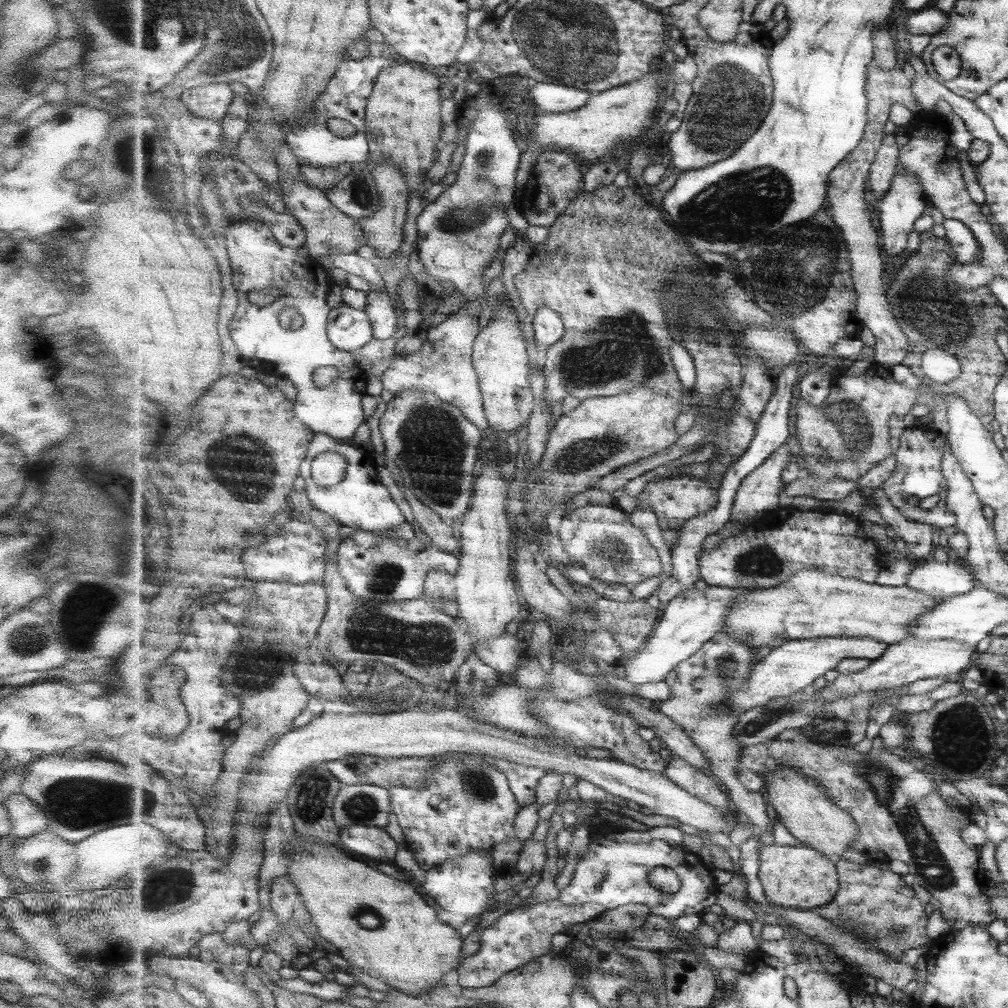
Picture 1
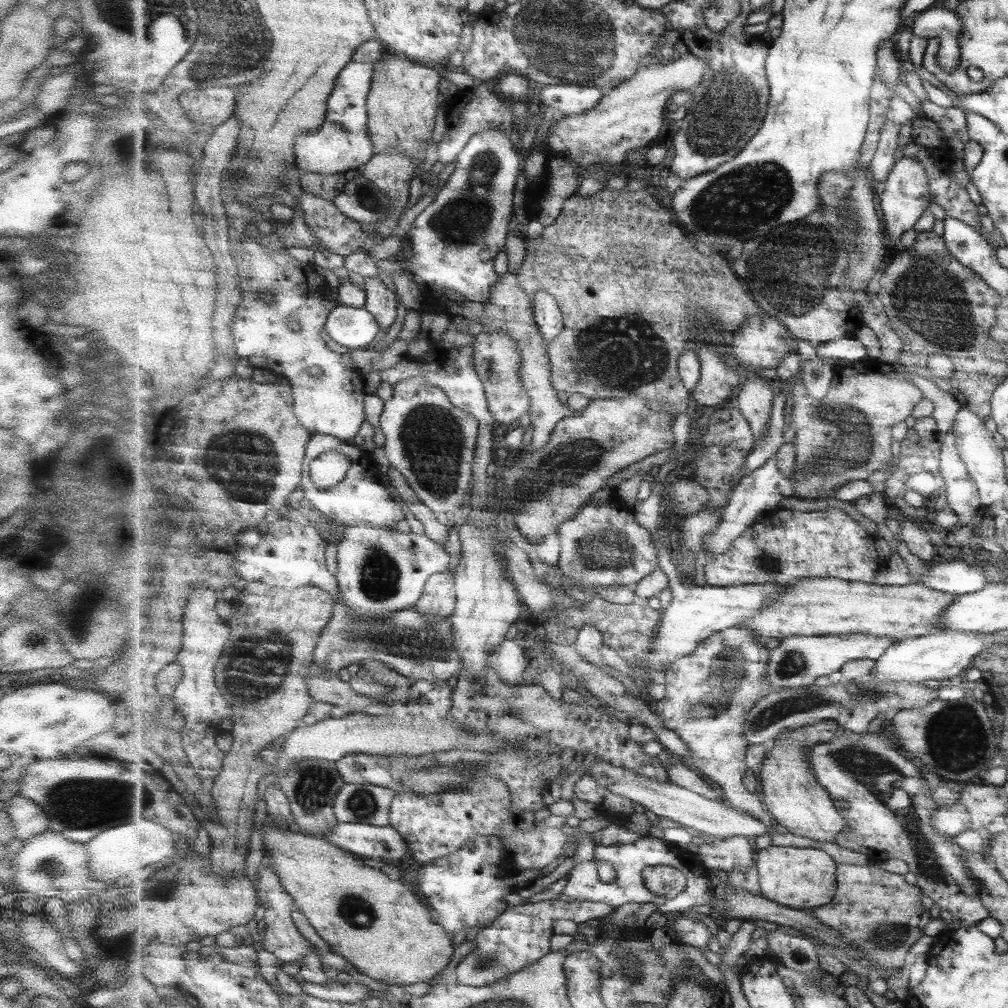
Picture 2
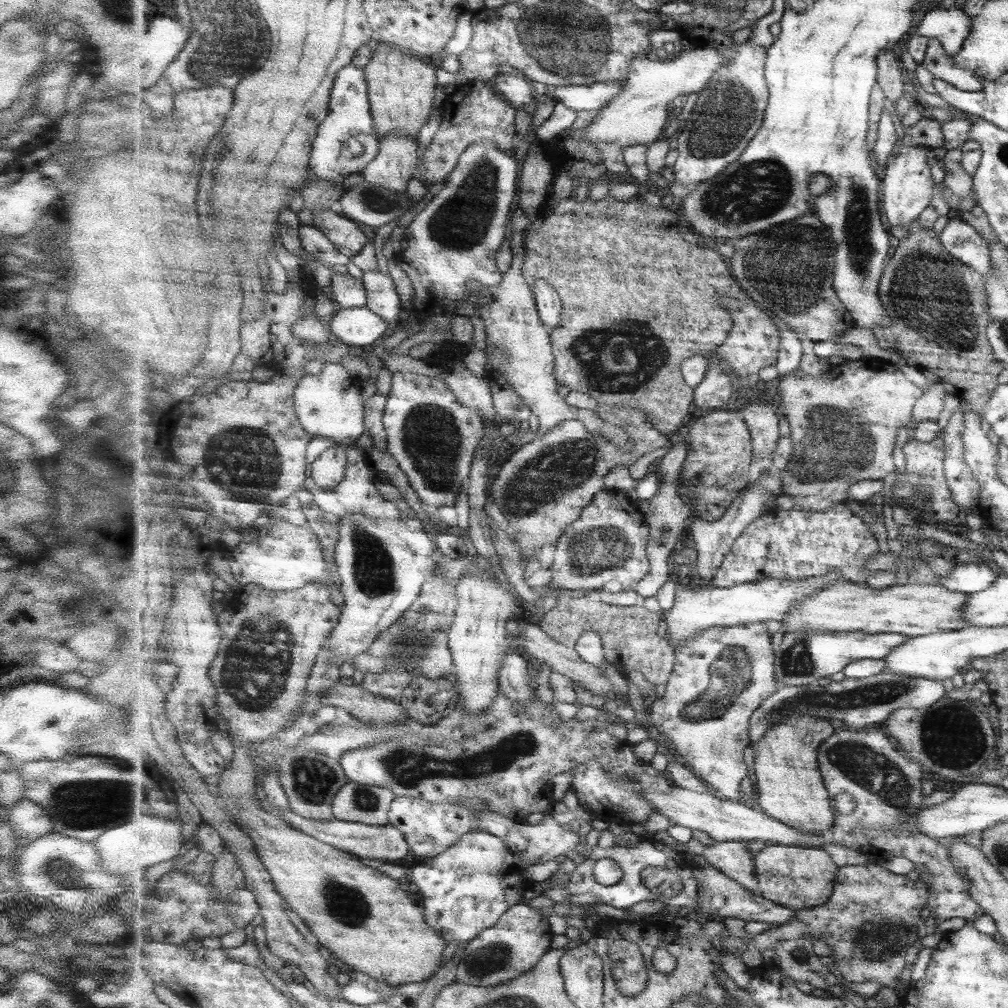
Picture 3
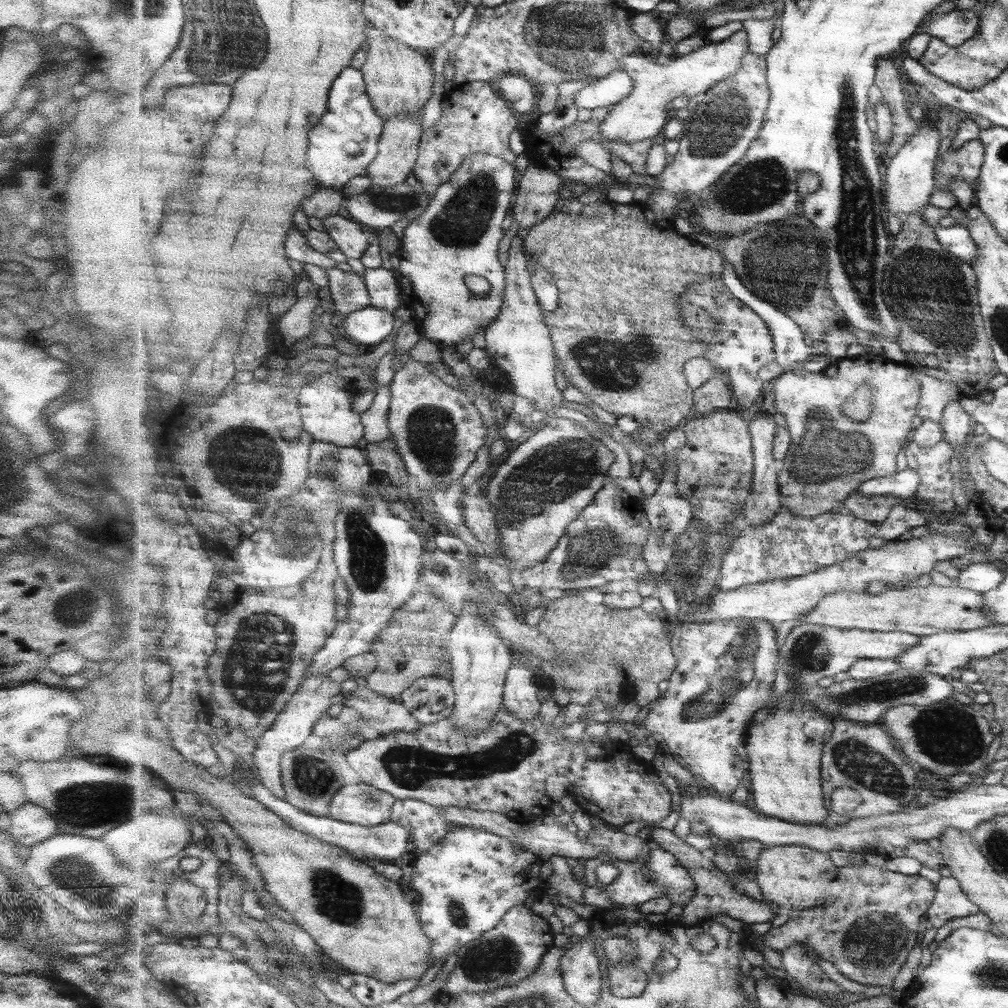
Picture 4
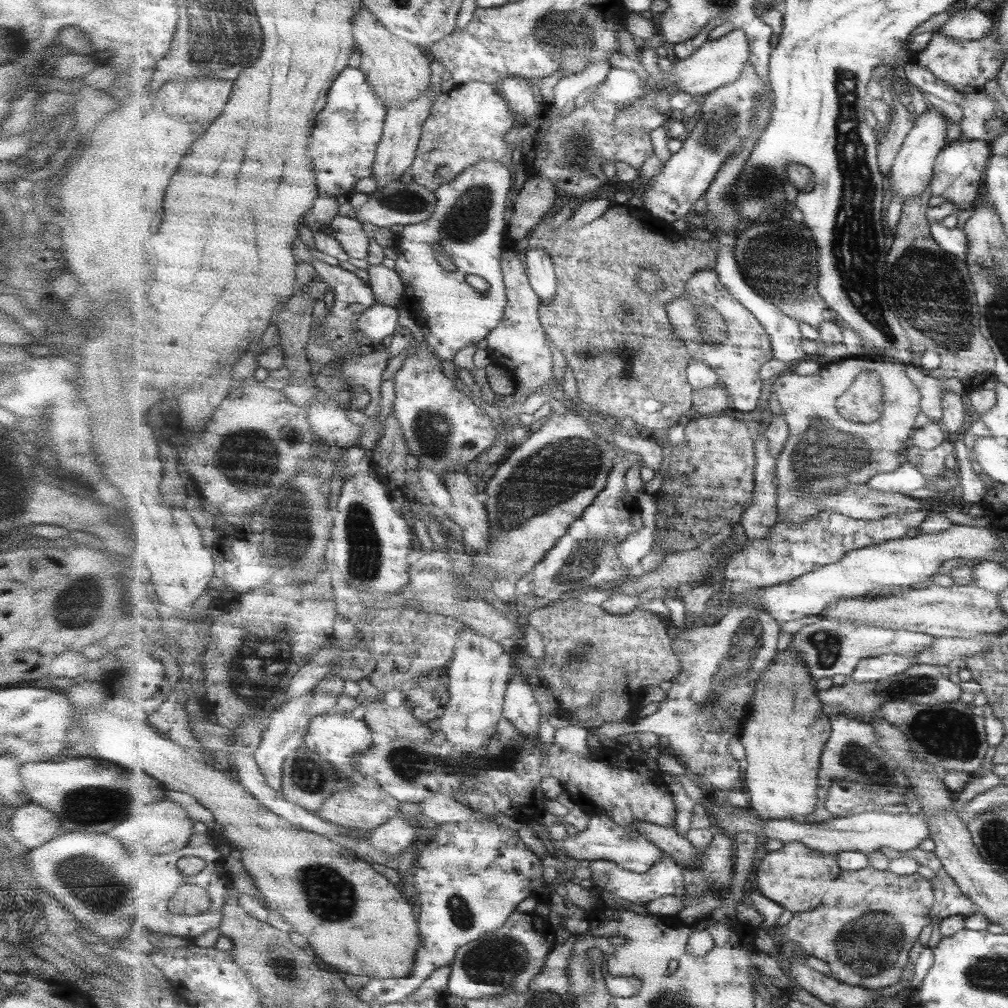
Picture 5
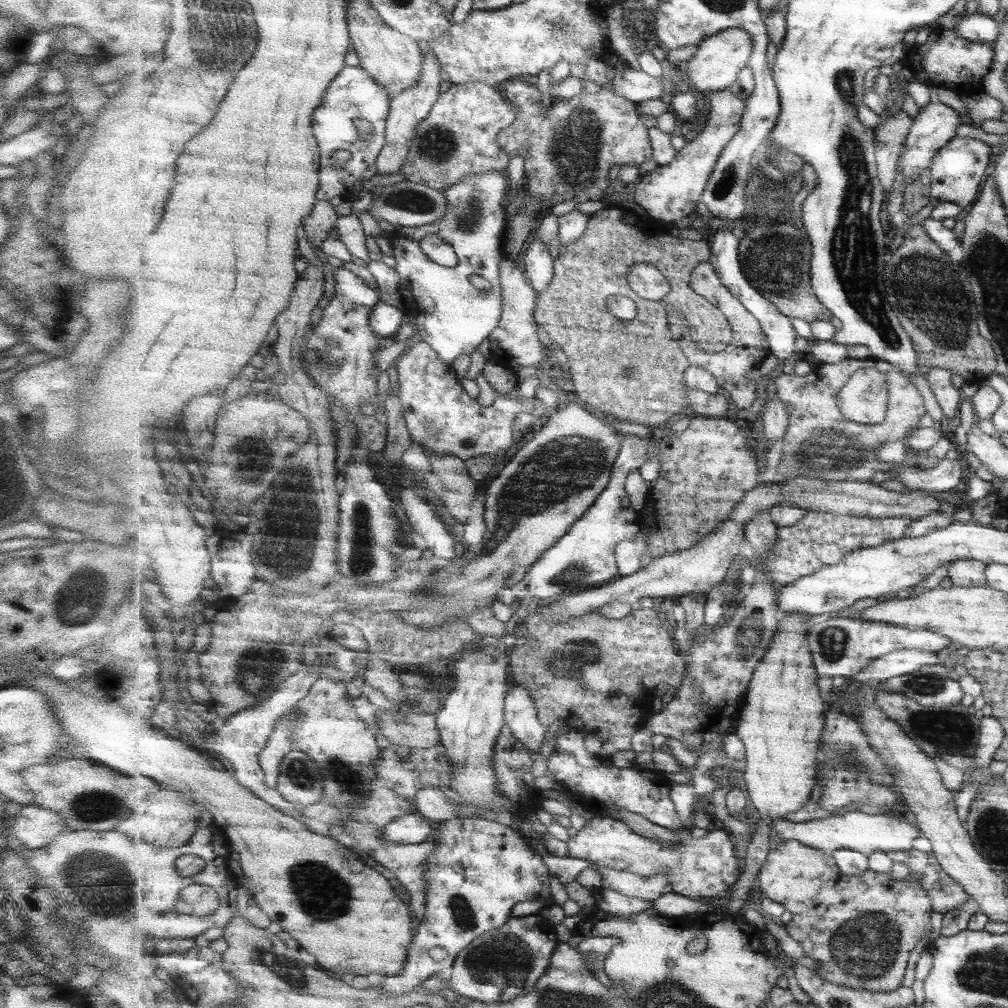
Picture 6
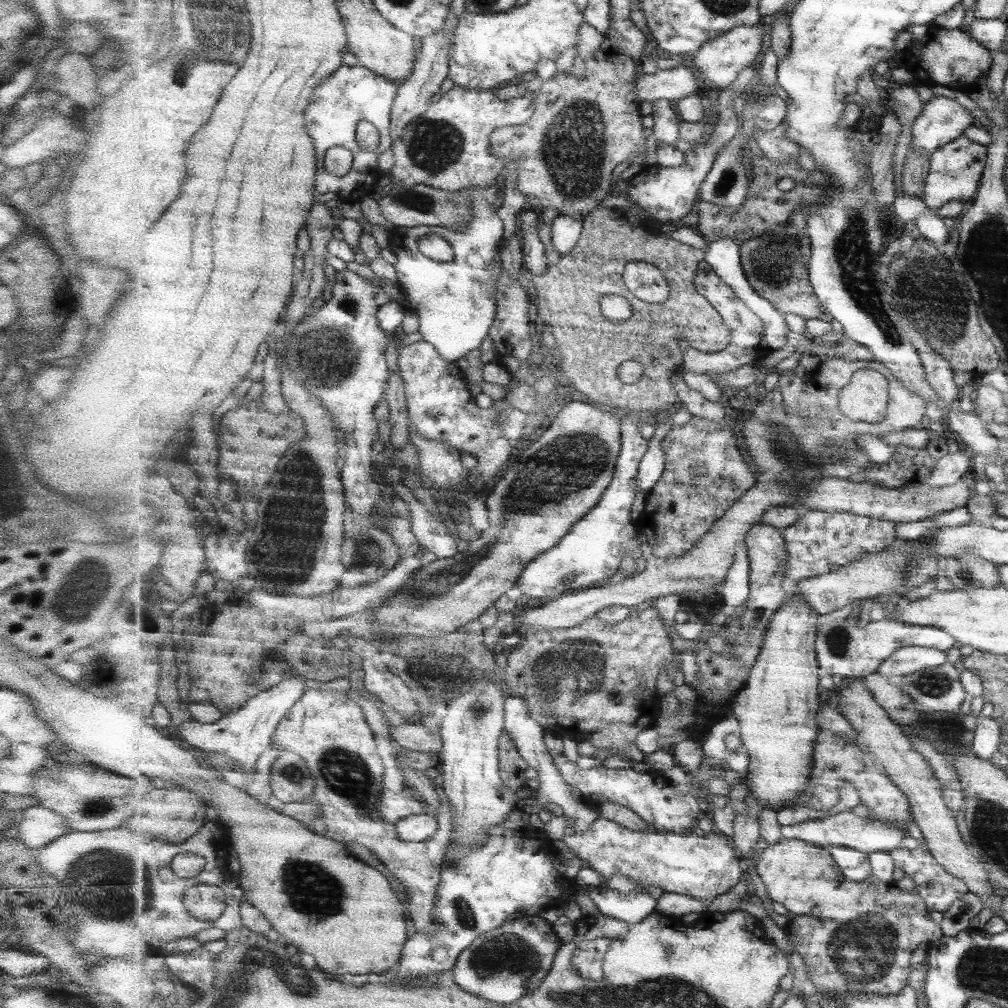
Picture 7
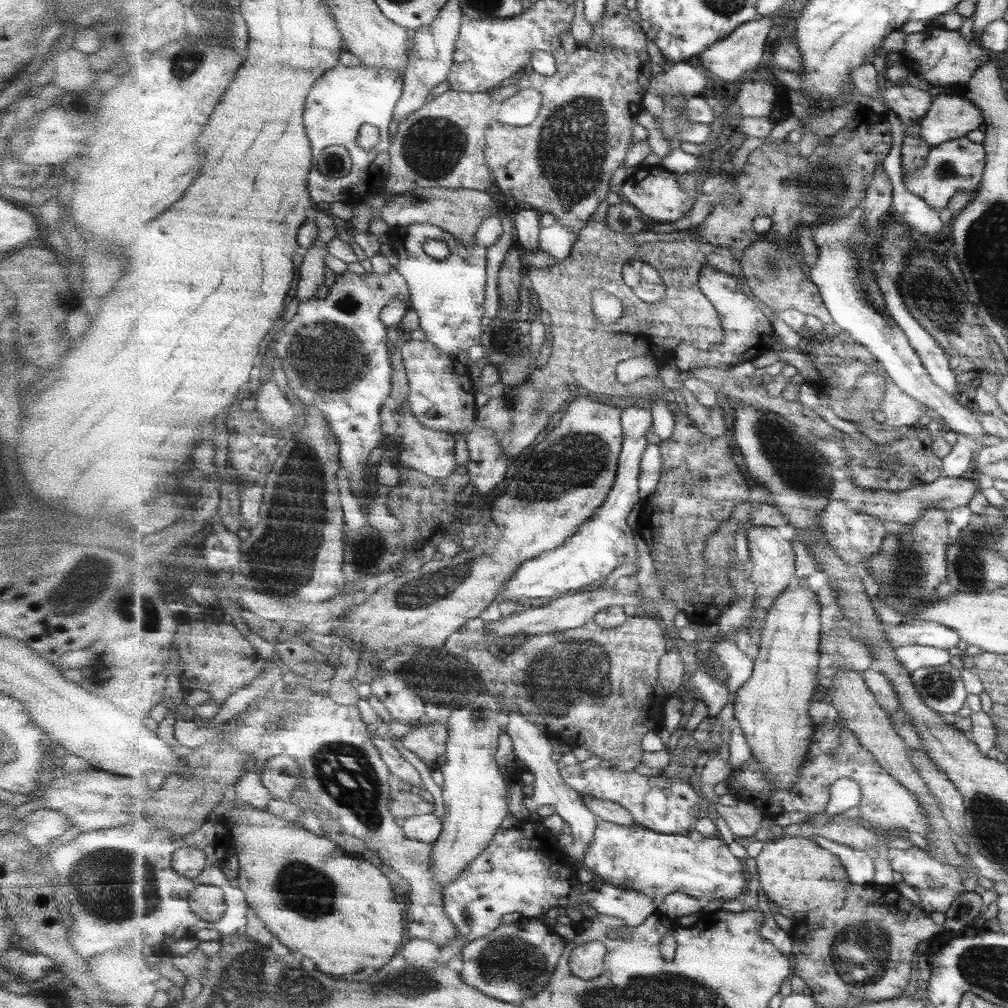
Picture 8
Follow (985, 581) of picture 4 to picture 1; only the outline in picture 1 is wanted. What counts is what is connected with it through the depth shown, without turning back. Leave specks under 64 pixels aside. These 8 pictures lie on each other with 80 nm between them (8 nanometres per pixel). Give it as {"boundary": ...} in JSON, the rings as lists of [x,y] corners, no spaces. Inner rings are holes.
{"boundary":[[[933,558],[918,560],[907,586],[944,599],[967,594],[976,588],[976,576],[963,562],[939,562]]]}

